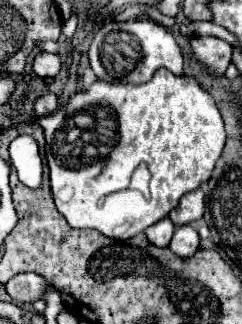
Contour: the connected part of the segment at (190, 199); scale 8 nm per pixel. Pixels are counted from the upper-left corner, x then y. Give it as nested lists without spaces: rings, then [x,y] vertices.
[[[198,188],[198,190],[192,190],[188,194],[184,194],[178,202],[178,206],[170,212],[170,220],[176,224],[176,226],[184,226],[184,224],[190,224],[194,220],[200,220],[202,214],[204,214],[204,192]]]

